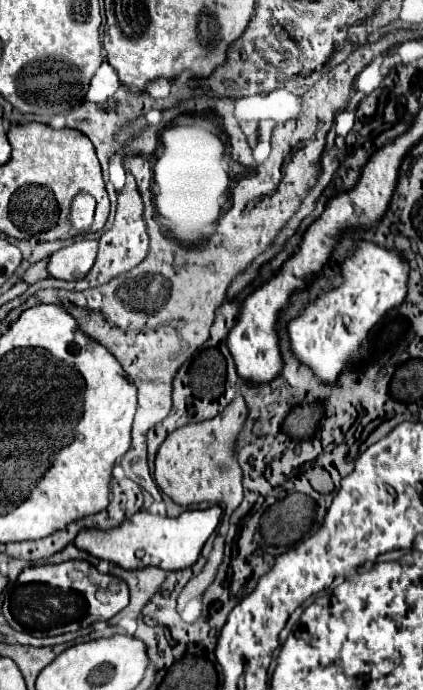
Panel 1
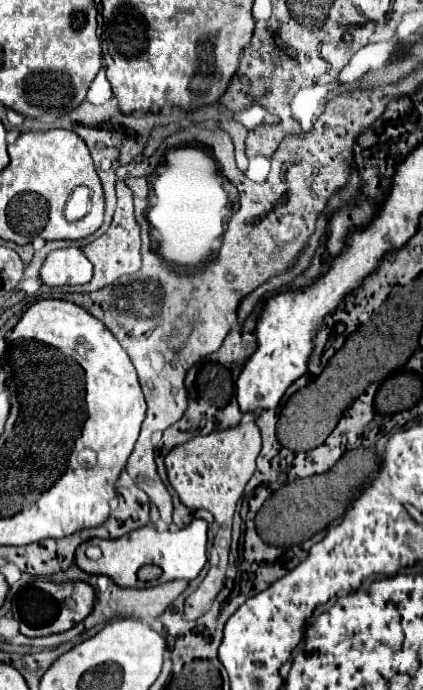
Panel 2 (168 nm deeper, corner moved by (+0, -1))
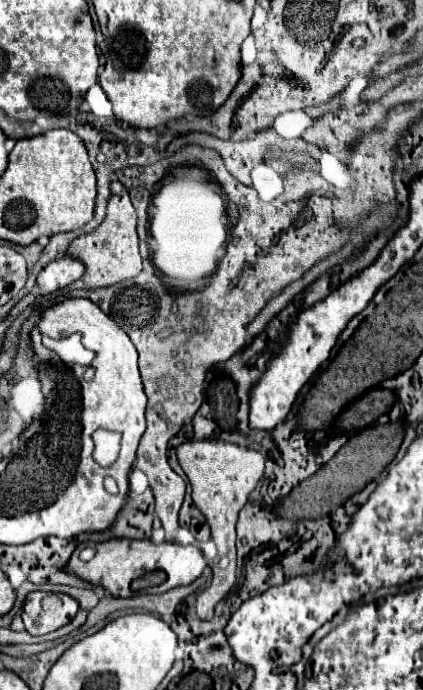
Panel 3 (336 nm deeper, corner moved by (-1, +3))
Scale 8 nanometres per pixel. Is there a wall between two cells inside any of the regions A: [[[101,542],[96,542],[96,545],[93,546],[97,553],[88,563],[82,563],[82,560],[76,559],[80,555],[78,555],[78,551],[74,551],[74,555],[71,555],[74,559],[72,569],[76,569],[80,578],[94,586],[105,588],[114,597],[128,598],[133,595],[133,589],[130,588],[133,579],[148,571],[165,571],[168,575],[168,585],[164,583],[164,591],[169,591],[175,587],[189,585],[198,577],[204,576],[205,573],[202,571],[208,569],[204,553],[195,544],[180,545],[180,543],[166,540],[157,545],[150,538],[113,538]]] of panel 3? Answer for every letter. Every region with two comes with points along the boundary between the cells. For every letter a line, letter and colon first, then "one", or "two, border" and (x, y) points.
A: one

